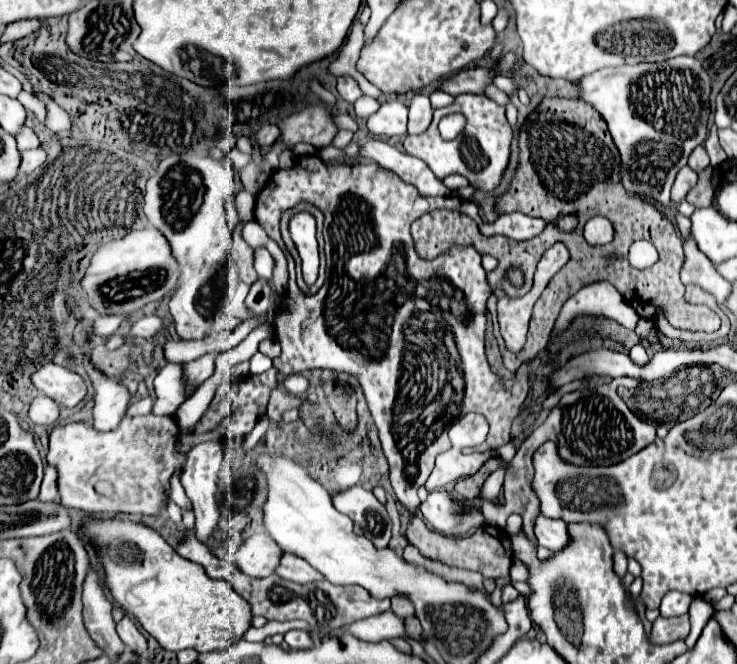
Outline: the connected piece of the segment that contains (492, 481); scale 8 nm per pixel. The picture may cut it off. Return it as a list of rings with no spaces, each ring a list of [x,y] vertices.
[[[497,470],[485,480],[485,486],[483,486],[483,498],[485,500],[493,500],[499,496],[499,492],[503,488],[503,476],[505,476],[505,470]]]

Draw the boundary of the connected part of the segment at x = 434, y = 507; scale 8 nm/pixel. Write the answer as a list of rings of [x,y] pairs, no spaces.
[[[429,492],[427,500],[421,502],[419,510],[423,514],[423,520],[441,534],[467,534],[469,530],[479,528],[485,518],[479,512],[461,514],[457,502],[453,500],[455,494],[451,492]]]

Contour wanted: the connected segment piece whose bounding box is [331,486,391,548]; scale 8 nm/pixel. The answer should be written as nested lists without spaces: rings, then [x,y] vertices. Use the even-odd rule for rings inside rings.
[[[361,486],[347,488],[343,492],[331,494],[333,506],[347,514],[355,524],[363,528],[363,534],[377,546],[385,548],[391,540],[391,520],[385,512],[385,506],[373,496],[373,492],[363,490]]]

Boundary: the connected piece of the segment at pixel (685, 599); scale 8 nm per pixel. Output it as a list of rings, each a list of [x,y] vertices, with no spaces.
[[[669,592],[669,594],[665,594],[663,600],[661,600],[661,606],[659,606],[661,616],[673,618],[673,616],[687,614],[691,600],[693,600],[693,596],[683,594],[683,592]]]

